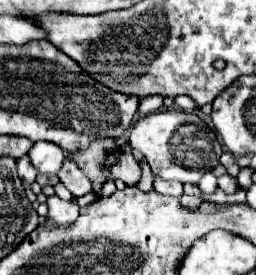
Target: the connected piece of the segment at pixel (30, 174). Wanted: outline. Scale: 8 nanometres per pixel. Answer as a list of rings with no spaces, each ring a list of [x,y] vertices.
[[[27,155],[21,157],[21,159],[17,159],[17,169],[19,169],[19,179],[23,181],[23,187],[25,187],[27,199],[29,199],[29,201],[35,201],[37,197],[35,197],[35,193],[31,191],[31,185],[35,183],[37,171],[35,171],[35,167],[31,165],[31,161],[27,159]]]

